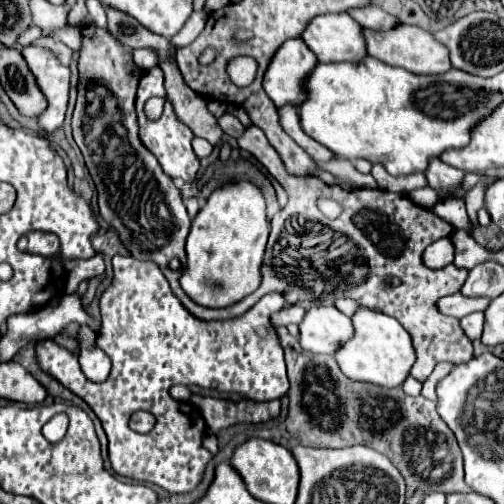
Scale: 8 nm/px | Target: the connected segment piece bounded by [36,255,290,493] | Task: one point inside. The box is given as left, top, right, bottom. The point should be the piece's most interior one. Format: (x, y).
(153, 341)

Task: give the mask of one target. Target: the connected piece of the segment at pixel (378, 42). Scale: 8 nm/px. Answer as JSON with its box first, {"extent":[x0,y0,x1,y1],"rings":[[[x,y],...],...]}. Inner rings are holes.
{"extent":[364,25,452,75],"rings":[[[400,25],[400,29],[392,29],[392,33],[374,33],[374,31],[366,29],[364,37],[366,37],[368,55],[376,57],[376,59],[380,59],[388,65],[404,67],[404,69],[408,69],[410,73],[416,73],[416,75],[438,75],[438,73],[452,69],[448,49],[440,41],[436,41],[432,37],[432,33],[428,33],[420,27]]]}

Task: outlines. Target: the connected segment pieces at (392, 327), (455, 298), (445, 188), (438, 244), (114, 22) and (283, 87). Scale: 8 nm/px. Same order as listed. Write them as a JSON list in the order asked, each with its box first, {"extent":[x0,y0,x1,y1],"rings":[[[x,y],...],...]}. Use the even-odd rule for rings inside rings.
[{"extent":[334,307,416,389],"rings":[[[360,307],[352,315],[352,323],[356,329],[354,337],[346,341],[346,345],[342,345],[342,349],[338,349],[338,353],[334,355],[340,371],[352,381],[364,381],[384,389],[400,387],[410,375],[410,369],[416,361],[416,351],[408,331],[394,317],[366,307]]]},{"extent":[438,293,490,319],"rings":[[[456,293],[456,295],[444,297],[442,301],[438,301],[438,305],[444,315],[454,315],[454,317],[462,319],[468,313],[486,311],[486,307],[490,305],[490,299],[488,297],[466,297],[462,293]]]},{"extent":[426,161,466,201],"rings":[[[432,161],[426,173],[426,179],[428,179],[428,185],[438,191],[438,201],[444,201],[450,197],[460,197],[464,175],[466,175],[464,171],[454,169],[442,161]]]},{"extent":[428,237,454,269],"rings":[[[448,237],[434,241],[432,245],[428,245],[428,249],[430,249],[430,267],[432,269],[440,269],[442,265],[452,263],[452,259],[454,259],[454,247]]]},{"extent":[104,5,168,59],"rings":[[[104,5],[106,15],[108,15],[108,29],[110,33],[126,47],[130,49],[140,49],[140,47],[152,47],[160,53],[160,59],[166,57],[168,53],[168,39],[152,33],[150,29],[146,29],[144,25],[140,25],[134,17],[130,17],[128,13],[122,13],[114,7]]]},{"extent":[264,39,318,105],"rings":[[[302,39],[286,41],[272,57],[264,75],[264,91],[278,105],[300,105],[308,97],[306,79],[318,65],[316,55]]]}]

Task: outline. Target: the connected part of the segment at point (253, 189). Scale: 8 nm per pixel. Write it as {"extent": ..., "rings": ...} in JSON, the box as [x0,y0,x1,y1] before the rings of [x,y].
{"extent":[180,181,270,307],"rings":[[[252,181],[216,187],[192,221],[186,253],[188,271],[180,277],[182,289],[204,307],[228,307],[260,285],[260,265],[270,233],[262,191]]]}

